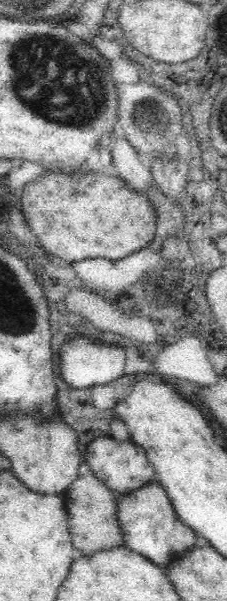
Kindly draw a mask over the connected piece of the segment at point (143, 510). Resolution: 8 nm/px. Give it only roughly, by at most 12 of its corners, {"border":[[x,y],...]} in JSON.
{"border":[[155,478],[118,497],[123,544],[159,567],[197,545]]}

